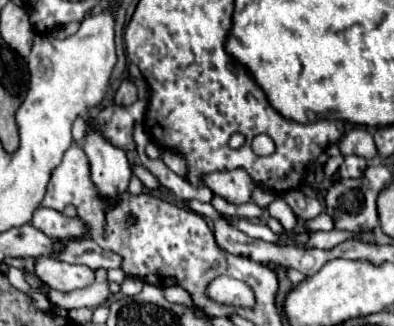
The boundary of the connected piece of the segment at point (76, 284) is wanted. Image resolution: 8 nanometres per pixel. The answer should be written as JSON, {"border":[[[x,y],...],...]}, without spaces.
{"border":[[[42,256],[36,260],[36,276],[60,292],[86,288],[86,286],[94,284],[94,280],[96,280],[94,270],[90,270],[88,266],[58,262],[48,256]]]}

